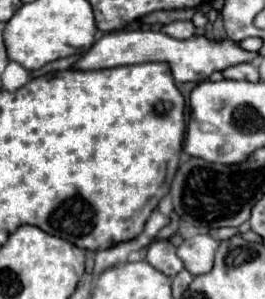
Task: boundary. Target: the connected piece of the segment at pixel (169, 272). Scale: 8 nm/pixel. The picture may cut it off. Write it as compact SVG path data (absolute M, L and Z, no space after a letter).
M153 241L147 247L147 263L167 277L175 277L183 269L183 261L177 257L177 249L171 241Z

